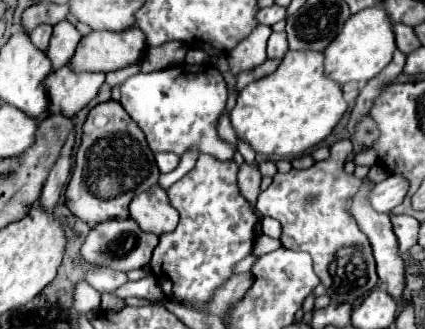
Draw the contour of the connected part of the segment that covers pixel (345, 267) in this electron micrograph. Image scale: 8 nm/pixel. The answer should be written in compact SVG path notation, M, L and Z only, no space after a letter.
M341 140L331 146L331 158L315 162L307 170L291 170L287 174L275 174L273 184L259 194L257 210L263 216L271 216L281 222L281 244L289 250L307 252L313 258L315 272L325 286L327 296L333 302L355 304L355 300L367 296L377 284L375 258L371 244L361 232L357 220L351 216L351 200L359 190L359 178L367 177L369 166L357 166L355 176L343 172L345 158L353 152L351 140Z

